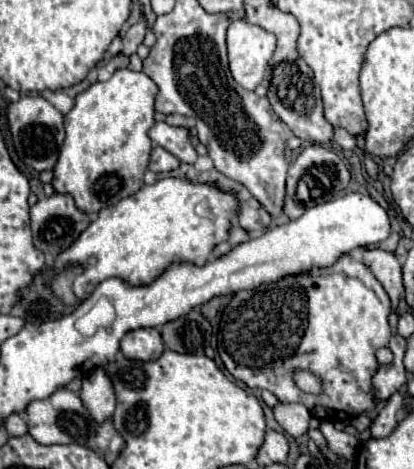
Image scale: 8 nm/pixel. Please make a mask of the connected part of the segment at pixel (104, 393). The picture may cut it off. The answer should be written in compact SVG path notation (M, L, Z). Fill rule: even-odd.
M98 366L92 370L84 380L82 380L82 390L80 398L84 408L90 412L94 422L102 424L112 418L114 406L116 406L116 396L112 390L112 384L108 382L108 376L104 374L104 368Z

